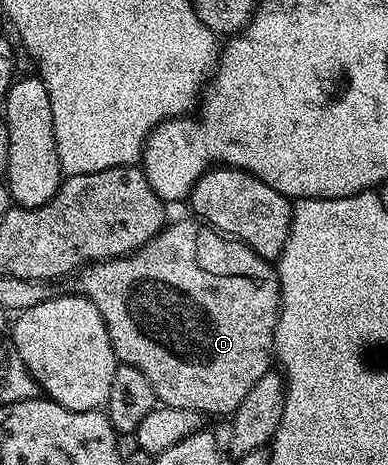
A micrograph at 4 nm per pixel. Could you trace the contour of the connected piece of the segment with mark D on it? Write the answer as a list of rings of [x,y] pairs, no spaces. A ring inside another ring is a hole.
[[[195,218],[187,219],[171,221],[129,256],[81,268],[75,280],[79,295],[98,306],[117,361],[140,370],[154,386],[161,405],[227,417],[273,363],[280,278],[269,261],[254,254],[241,240],[233,240]]]

